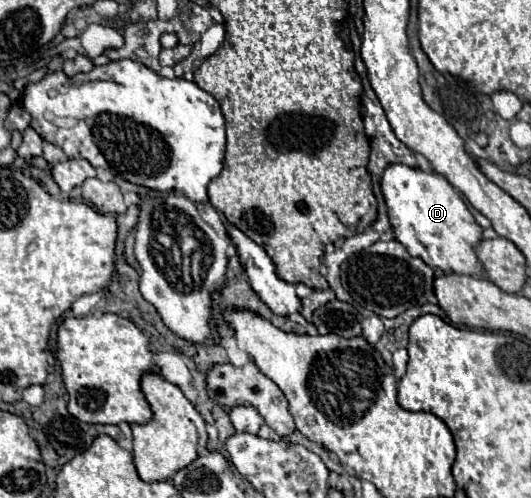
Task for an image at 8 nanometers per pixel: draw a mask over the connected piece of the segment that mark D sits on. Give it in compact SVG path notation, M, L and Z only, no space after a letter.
M390 164L386 166L380 178L380 190L386 200L390 226L394 230L394 240L404 244L412 256L422 258L430 268L438 272L454 272L454 274L470 274L482 276L482 264L476 258L474 246L482 240L482 228L476 224L468 206L460 198L460 194L450 186L450 182L438 172L424 172L420 168L412 168L406 164Z

